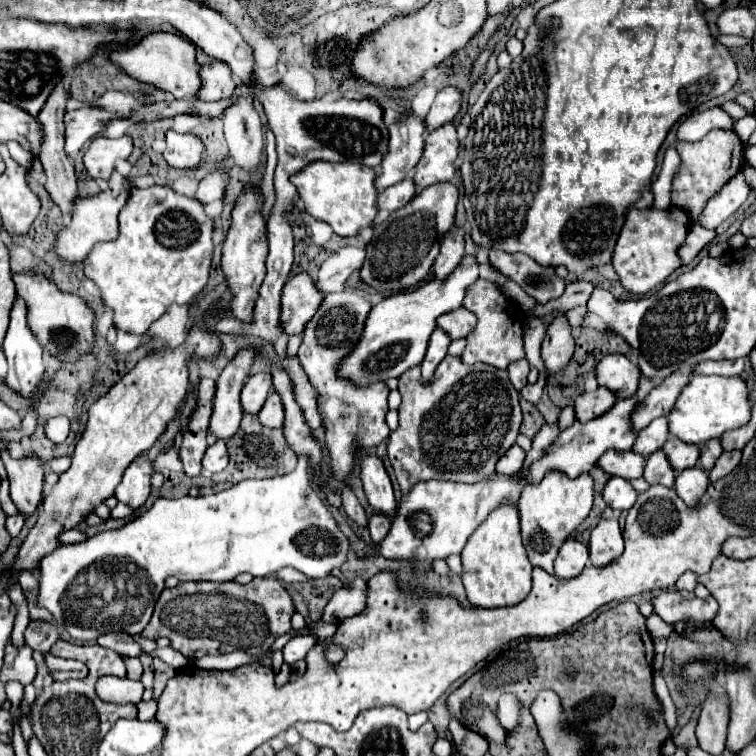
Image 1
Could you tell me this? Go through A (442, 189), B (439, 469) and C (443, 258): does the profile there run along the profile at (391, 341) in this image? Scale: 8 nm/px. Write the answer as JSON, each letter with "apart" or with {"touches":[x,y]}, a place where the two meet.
{"A":{"touches":[409,288]},"B":{"touches":[408,369]},"C":{"touches":[450,273]}}

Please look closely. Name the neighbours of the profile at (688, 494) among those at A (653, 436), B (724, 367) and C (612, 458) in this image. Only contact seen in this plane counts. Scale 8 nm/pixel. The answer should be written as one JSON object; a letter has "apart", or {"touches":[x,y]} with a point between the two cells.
{"A":"apart","B":"apart","C":"apart"}

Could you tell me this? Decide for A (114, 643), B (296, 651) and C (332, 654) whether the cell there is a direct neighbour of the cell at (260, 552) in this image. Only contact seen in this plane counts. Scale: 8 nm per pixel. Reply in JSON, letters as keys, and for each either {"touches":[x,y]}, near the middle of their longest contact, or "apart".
{"A":{"touches":[114,631]},"B":"apart","C":"apart"}

